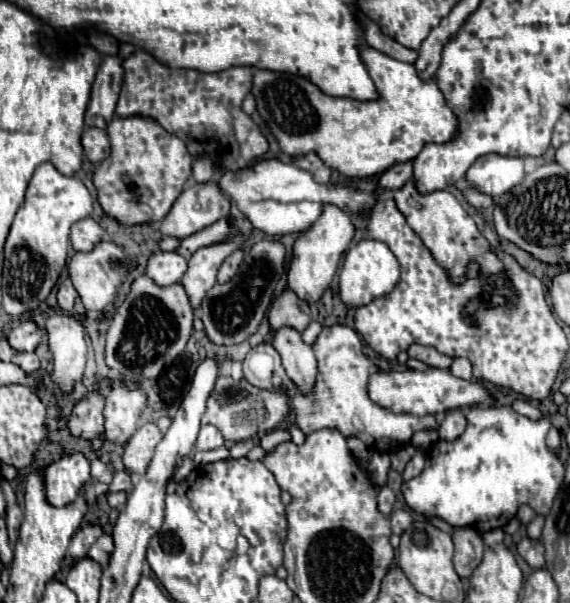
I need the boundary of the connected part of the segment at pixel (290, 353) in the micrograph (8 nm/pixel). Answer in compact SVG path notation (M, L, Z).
M281 327L273 333L271 345L281 355L287 375L303 393L307 393L315 383L317 359L313 355L313 349L301 339L301 333L293 331L293 327Z

